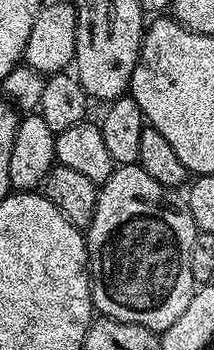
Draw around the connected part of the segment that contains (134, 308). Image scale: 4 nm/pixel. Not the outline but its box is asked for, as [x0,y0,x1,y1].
[86,163,198,331]

